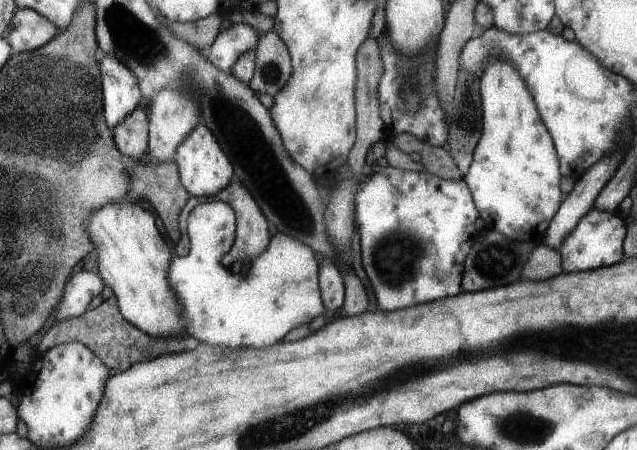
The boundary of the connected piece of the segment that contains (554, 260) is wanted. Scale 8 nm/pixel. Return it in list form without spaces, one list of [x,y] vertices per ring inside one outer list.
[[[540,243],[528,256],[528,261],[524,264],[520,277],[524,280],[539,279],[539,281],[556,277],[563,272],[561,261],[557,249]]]

